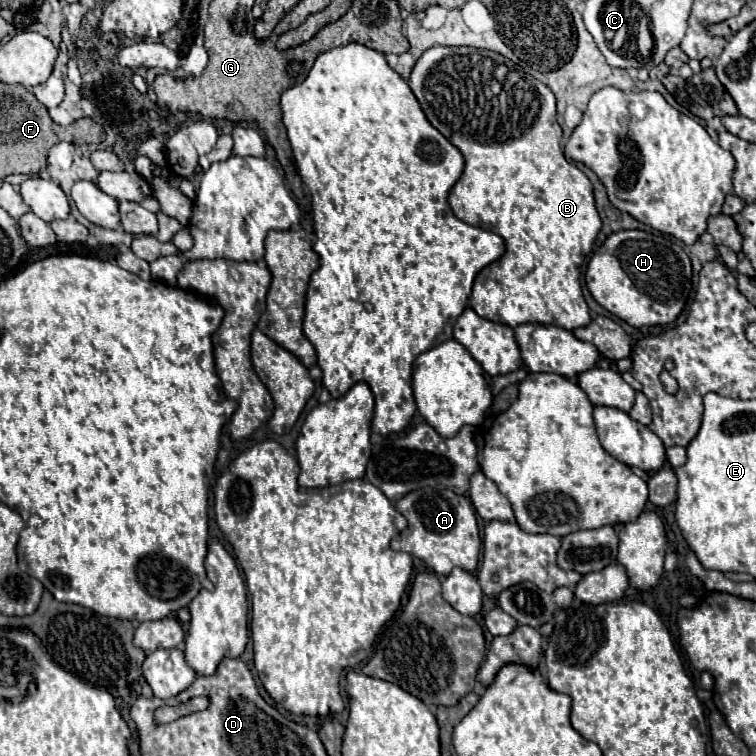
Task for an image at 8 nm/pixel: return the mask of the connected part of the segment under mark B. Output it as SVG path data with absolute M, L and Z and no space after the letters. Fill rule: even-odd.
M440 45L430 47L416 61L408 85L430 125L464 155L464 173L448 197L454 215L470 225L490 229L506 243L504 257L484 267L474 279L470 307L480 317L510 327L544 323L574 331L588 325L590 309L580 287L580 265L590 253L602 221L594 205L590 179L576 165L568 163L562 153L562 129L556 121L552 91L494 51Z

